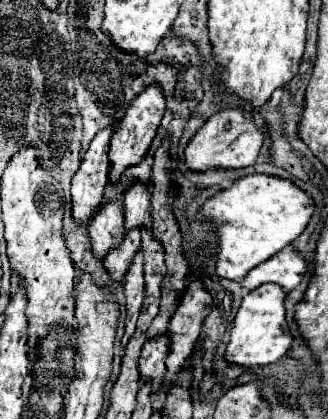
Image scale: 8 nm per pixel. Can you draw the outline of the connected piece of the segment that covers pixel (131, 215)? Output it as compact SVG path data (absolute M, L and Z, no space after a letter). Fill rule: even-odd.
M134 181L126 193L124 193L124 219L126 219L126 229L132 227L142 227L152 223L152 193L150 185L144 181Z

